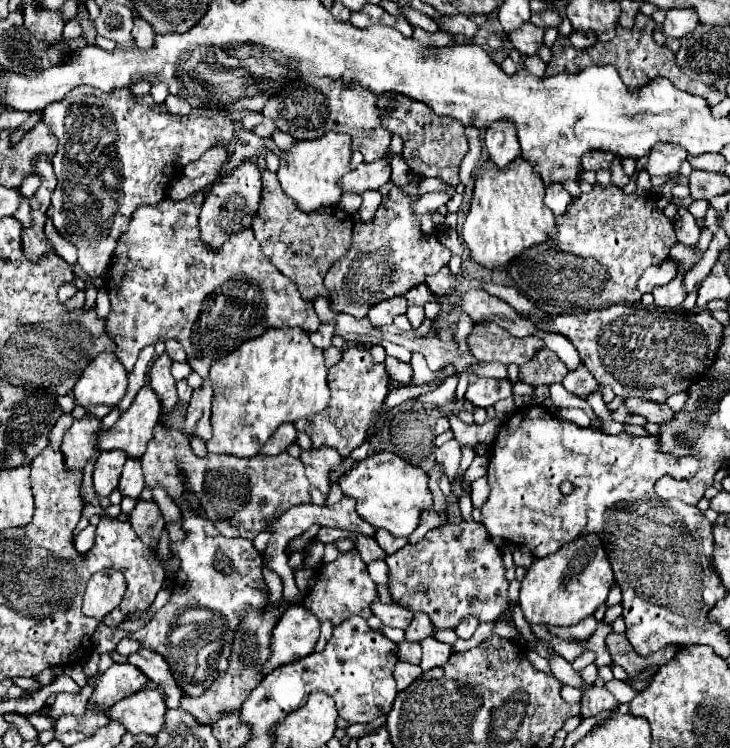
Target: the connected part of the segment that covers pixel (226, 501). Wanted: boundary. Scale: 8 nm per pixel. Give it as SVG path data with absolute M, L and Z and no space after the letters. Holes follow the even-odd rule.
M156 426L154 438L142 456L142 468L146 486L150 488L162 486L172 498L190 490L202 502L206 516L214 522L218 532L228 538L242 536L252 540L266 528L268 518L286 512L290 506L310 502L310 482L304 476L304 464L300 458L292 458L286 452L254 458L234 458L226 454L198 458L188 446L188 436L174 428ZM180 476L186 476L186 482L182 482Z

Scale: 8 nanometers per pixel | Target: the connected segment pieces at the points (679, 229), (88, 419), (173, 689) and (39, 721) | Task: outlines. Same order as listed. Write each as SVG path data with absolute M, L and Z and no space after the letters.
M684 208L678 211L680 219L674 222L677 241L694 248L700 237L700 228L696 223L696 218Z
M84 416L82 420L74 420L74 424L66 430L64 440L62 440L62 452L66 458L66 464L70 468L84 468L90 456L94 456L94 434L100 428L100 420L94 416Z
M140 648L136 654L128 656L128 662L138 666L138 670L142 670L152 682L156 682L166 692L166 704L170 708L180 706L180 698L184 696L182 688L176 684L174 676L170 674L170 666L166 664L166 660L160 654Z
M32 714L32 716L28 716L28 720L34 724L34 728L36 728L38 732L44 732L44 730L54 730L55 727L54 720L44 718L44 716L40 716L40 714Z

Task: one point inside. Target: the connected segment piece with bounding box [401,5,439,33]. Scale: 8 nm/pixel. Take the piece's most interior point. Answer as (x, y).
(414, 17)

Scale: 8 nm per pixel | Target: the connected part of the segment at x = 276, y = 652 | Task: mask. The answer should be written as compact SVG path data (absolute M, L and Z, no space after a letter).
M292 604L272 632L272 658L266 662L264 674L314 652L318 636L318 618L314 618L314 614L310 614L310 610L306 610L302 604Z

